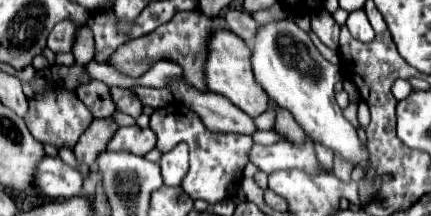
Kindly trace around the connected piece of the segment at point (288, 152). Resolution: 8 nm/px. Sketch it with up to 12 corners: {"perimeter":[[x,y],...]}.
{"perimeter":[[280,140],[252,146],[250,162],[264,172],[324,172],[314,144]]}

